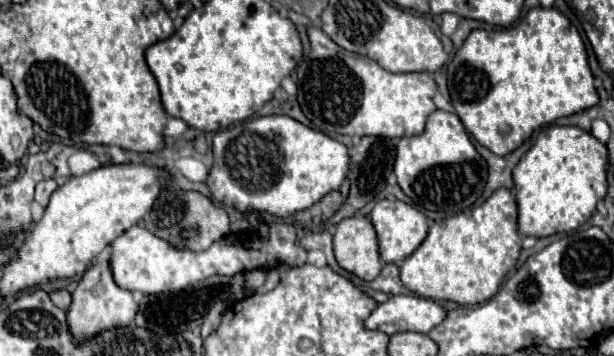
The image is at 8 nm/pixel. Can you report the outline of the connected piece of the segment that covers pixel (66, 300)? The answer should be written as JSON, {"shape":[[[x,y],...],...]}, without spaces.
{"shape":[[[60,289],[60,291],[50,293],[50,299],[52,299],[52,303],[54,303],[56,307],[60,307],[60,309],[66,309],[66,307],[70,305],[70,293],[68,293],[66,289]]]}

